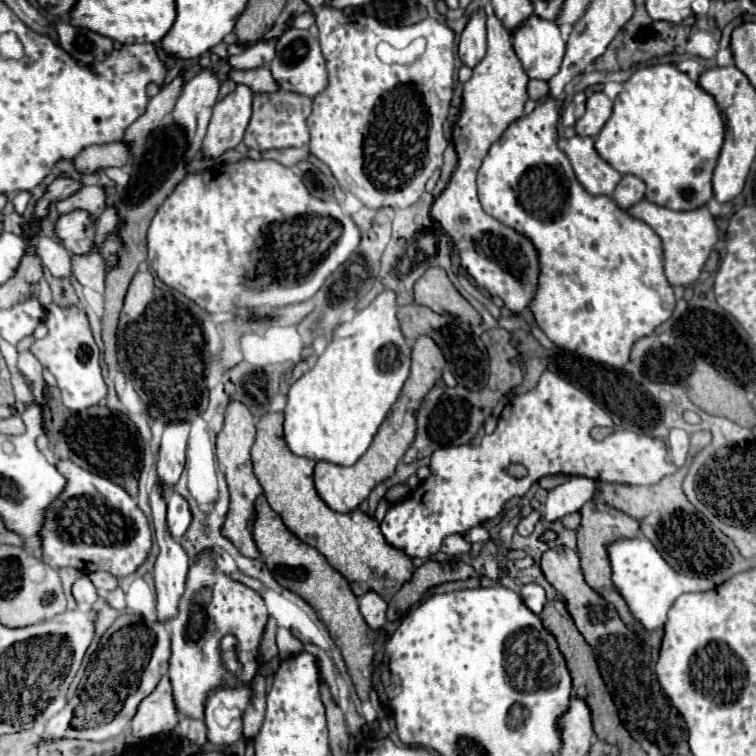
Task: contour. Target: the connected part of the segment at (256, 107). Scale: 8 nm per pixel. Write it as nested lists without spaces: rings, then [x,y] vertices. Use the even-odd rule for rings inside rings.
[[[256,93],[252,101],[252,117],[244,135],[244,145],[248,149],[268,151],[268,149],[286,149],[286,147],[306,147],[310,141],[310,133],[306,127],[306,119],[312,111],[312,99],[290,93]]]

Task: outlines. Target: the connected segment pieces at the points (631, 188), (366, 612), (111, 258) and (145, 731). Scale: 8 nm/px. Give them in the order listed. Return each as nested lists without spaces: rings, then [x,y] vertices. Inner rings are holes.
[[[624,175],[612,197],[618,203],[618,207],[628,209],[644,199],[644,191],[646,191],[646,185],[642,179],[638,179],[634,175]]]
[[[368,591],[362,599],[360,599],[360,613],[364,617],[364,621],[372,627],[372,629],[380,629],[384,627],[386,623],[386,601],[374,593],[374,591]]]
[[[110,233],[102,245],[102,257],[104,257],[104,265],[106,269],[110,269],[112,265],[116,265],[116,253],[120,249],[120,241],[116,237],[116,233]]]
[[[162,677],[156,689],[138,705],[132,719],[132,735],[148,739],[160,733],[168,733],[178,725],[178,711],[172,699],[172,685],[168,677]]]

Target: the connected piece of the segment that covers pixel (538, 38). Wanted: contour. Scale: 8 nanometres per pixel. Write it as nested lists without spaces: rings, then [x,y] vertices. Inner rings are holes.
[[[530,15],[512,35],[514,51],[530,79],[550,81],[564,57],[566,43],[554,21]]]

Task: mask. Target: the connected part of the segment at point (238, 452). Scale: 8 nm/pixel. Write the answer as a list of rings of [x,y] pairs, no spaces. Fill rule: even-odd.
[[[230,401],[224,415],[224,427],[216,437],[218,463],[222,473],[226,475],[228,489],[230,489],[230,509],[222,525],[222,535],[230,539],[244,557],[258,559],[260,553],[252,539],[252,519],[254,519],[254,501],[258,495],[262,495],[262,487],[252,473],[252,461],[250,461],[250,447],[254,443],[254,437],[256,437],[256,427],[250,409],[240,401]]]

